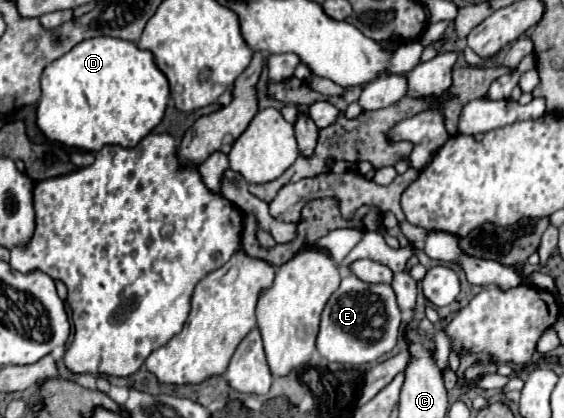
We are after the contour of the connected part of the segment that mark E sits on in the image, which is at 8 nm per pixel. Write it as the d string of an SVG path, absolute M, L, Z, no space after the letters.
M348 273L322 311L316 349L322 357L336 363L376 363L396 345L396 339L400 335L400 323L402 313L396 305L396 295L390 285L370 285L360 281L354 273Z

